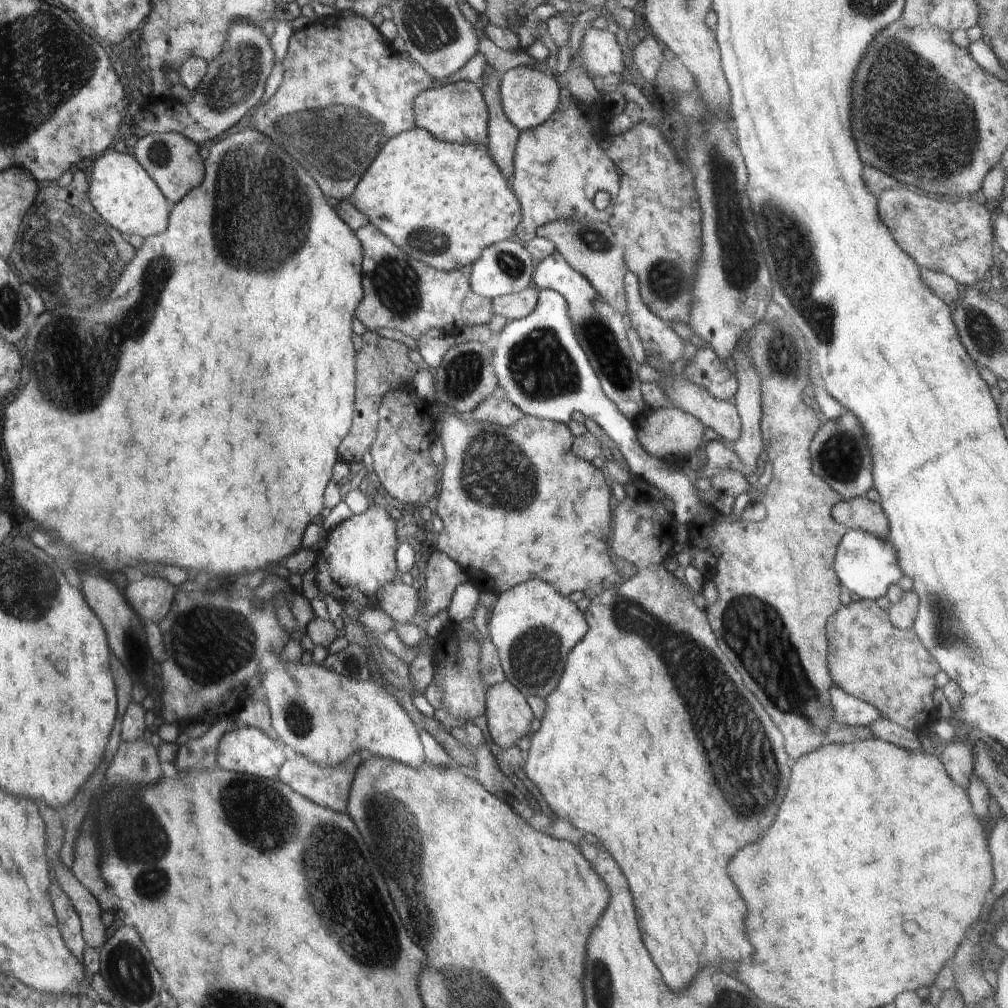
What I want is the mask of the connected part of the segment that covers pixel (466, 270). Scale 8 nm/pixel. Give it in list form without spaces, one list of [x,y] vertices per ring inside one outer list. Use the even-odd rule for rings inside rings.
[[[372,224],[362,226],[356,232],[356,238],[362,242],[364,260],[362,260],[362,286],[364,298],[356,310],[356,318],[368,331],[381,328],[400,330],[418,340],[431,328],[445,330],[453,338],[460,334],[464,326],[487,324],[494,316],[492,301],[488,297],[477,295],[470,286],[471,266],[458,268],[454,272],[438,272],[416,258],[402,252],[394,242],[390,242],[382,232]],[[372,268],[374,268],[374,288],[372,288]]]

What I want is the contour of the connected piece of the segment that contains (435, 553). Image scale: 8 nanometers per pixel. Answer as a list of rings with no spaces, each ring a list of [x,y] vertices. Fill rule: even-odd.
[[[432,548],[426,576],[426,601],[424,615],[432,617],[440,610],[447,609],[454,591],[468,580],[460,565],[447,554]]]

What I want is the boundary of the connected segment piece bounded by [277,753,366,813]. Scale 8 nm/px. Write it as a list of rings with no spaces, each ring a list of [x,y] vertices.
[[[355,753],[350,757],[350,760],[339,764],[337,767],[319,767],[317,764],[310,762],[306,757],[290,754],[285,759],[285,764],[281,766],[277,778],[312,802],[339,813],[346,813],[352,783],[358,767],[364,762],[362,760],[364,756],[366,756],[364,753]]]

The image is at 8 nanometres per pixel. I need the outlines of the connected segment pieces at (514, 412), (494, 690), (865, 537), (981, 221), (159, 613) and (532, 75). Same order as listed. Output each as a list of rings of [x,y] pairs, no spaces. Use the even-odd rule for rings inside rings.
[[[489,396],[467,416],[467,419],[475,423],[485,422],[512,428],[523,416],[523,412],[508,398]]]
[[[502,681],[487,688],[485,694],[485,717],[487,718],[487,727],[492,740],[503,749],[510,749],[517,746],[518,740],[522,736],[532,732],[530,723],[533,719],[530,705],[526,702],[526,696],[517,688],[514,688],[508,681]]]
[[[847,529],[837,548],[833,569],[841,586],[858,594],[861,599],[876,601],[887,596],[890,585],[898,584],[904,575],[901,571],[895,546],[878,535],[860,529]]]
[[[898,188],[886,190],[878,196],[878,214],[886,228],[892,232],[898,246],[910,254],[920,268],[943,272],[958,282],[961,289],[976,284],[988,271],[997,272],[998,262],[992,253],[992,244],[995,236],[990,223],[990,215],[984,205],[968,199],[946,199],[942,197],[928,198],[918,192]]]
[[[145,576],[140,581],[125,584],[124,588],[127,602],[144,624],[158,624],[172,608],[174,586],[166,580]]]
[[[514,67],[500,74],[500,79],[499,93],[504,114],[520,132],[540,126],[558,109],[559,84],[553,72]]]

